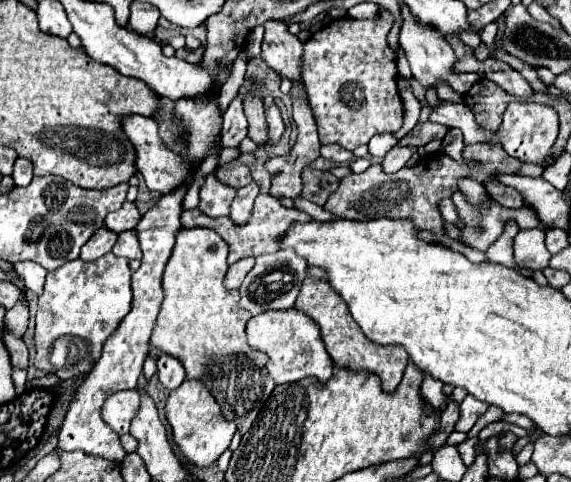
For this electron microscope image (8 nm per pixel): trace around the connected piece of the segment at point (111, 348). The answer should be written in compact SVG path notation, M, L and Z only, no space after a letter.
M185 182L183 186L175 188L169 194L163 194L159 202L143 214L143 218L137 224L137 238L143 250L141 268L133 272L133 308L123 318L119 328L111 334L111 338L103 346L103 356L97 360L93 370L87 374L79 390L75 392L67 416L63 420L63 426L59 430L59 448L61 450L83 450L91 456L101 456L107 460L121 462L125 458L125 450L119 442L119 434L111 430L103 418L101 418L101 406L103 400L115 392L115 390L133 390L137 384L137 378L141 376L143 362L149 352L149 338L155 328L155 320L163 302L163 290L161 290L161 274L163 268L171 256L171 248L175 244L175 232L181 228L181 212L183 212L183 198L189 190L191 182Z

